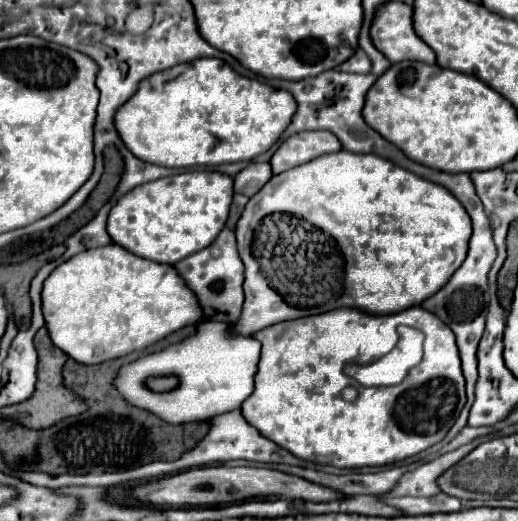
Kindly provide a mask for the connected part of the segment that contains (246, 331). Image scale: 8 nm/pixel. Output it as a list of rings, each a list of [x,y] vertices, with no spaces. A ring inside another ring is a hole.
[[[341,150],[275,174],[255,196],[249,198],[235,234],[241,252],[243,242],[247,240],[247,250],[259,264],[263,282],[269,286],[267,292],[251,292],[251,298],[247,298],[251,302],[243,304],[241,320],[235,326],[239,334],[251,336],[275,322],[321,314],[343,306],[377,316],[419,306],[427,296],[433,296],[443,288],[451,278],[451,272],[463,264],[471,236],[471,220],[463,204],[459,204],[447,188],[423,180],[381,156]],[[257,304],[269,304],[269,308],[263,306],[257,310]]]

